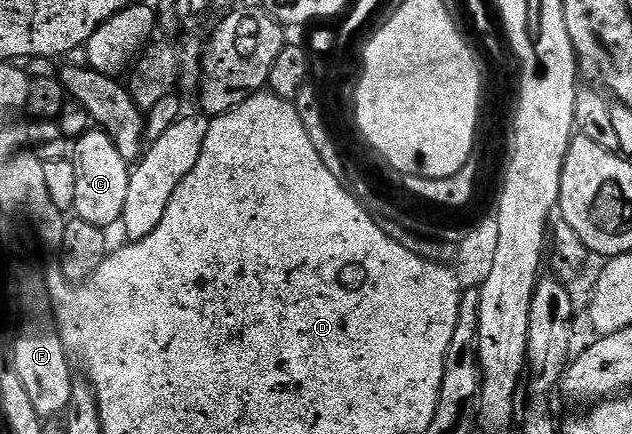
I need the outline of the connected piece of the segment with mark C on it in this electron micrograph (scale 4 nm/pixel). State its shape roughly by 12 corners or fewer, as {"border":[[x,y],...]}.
{"border":[[100,129],[72,147],[73,214],[121,224],[131,164]]}

